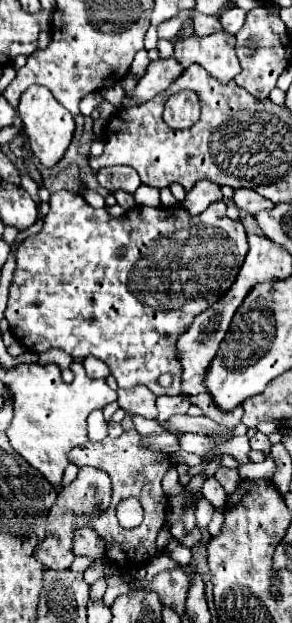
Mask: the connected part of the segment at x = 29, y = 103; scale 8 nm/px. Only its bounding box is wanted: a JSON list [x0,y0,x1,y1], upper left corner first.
[18,86,74,168]

